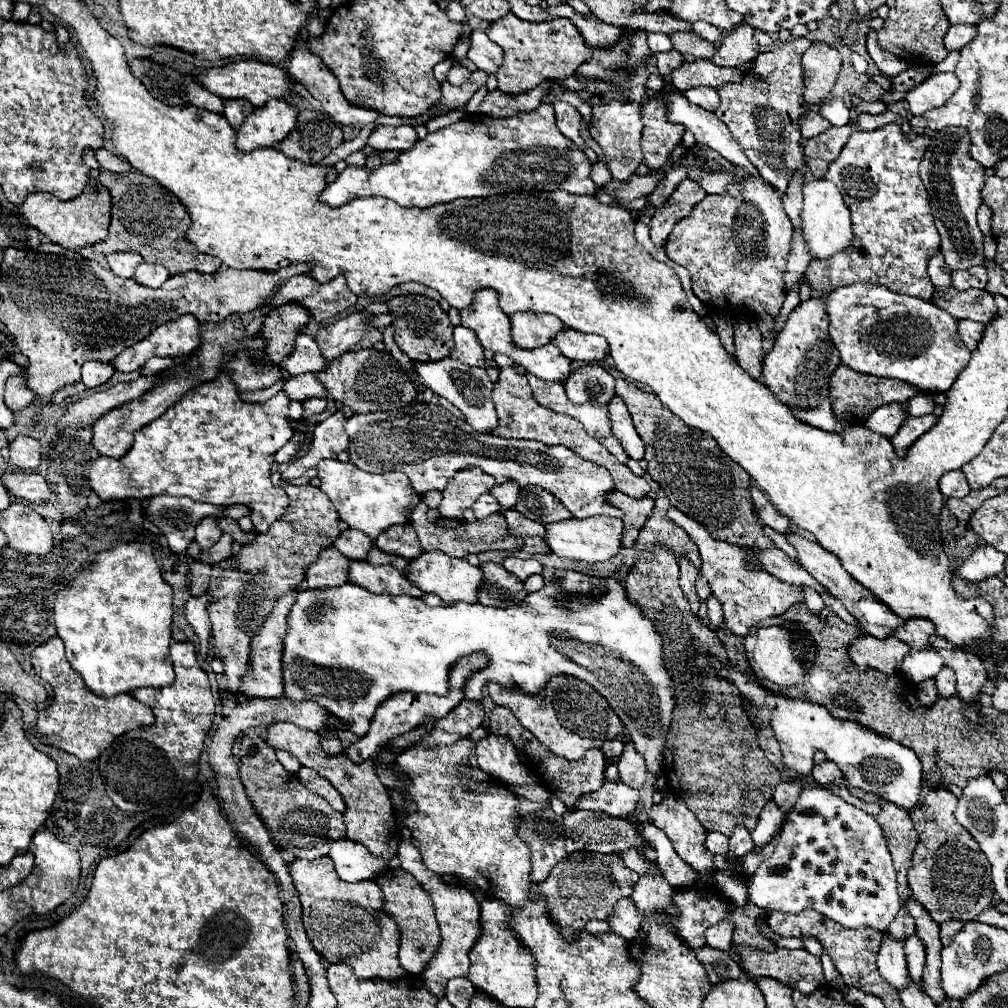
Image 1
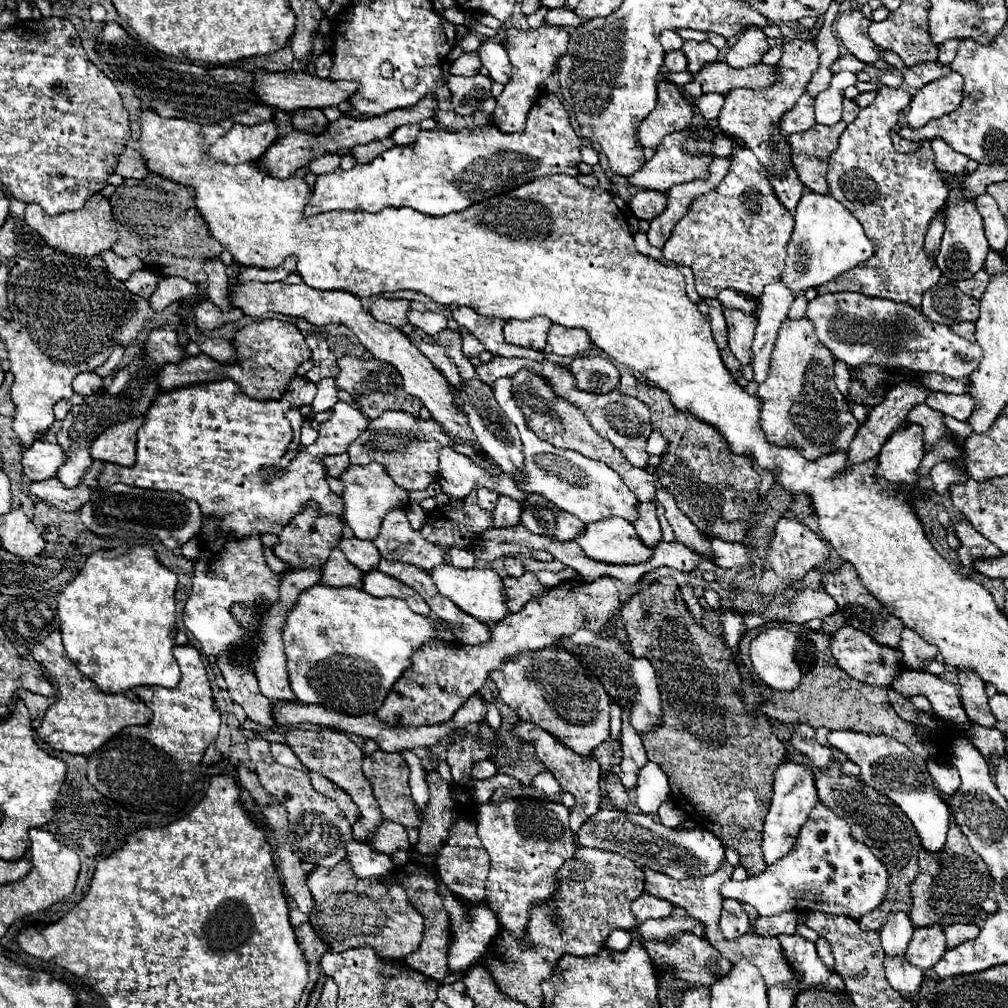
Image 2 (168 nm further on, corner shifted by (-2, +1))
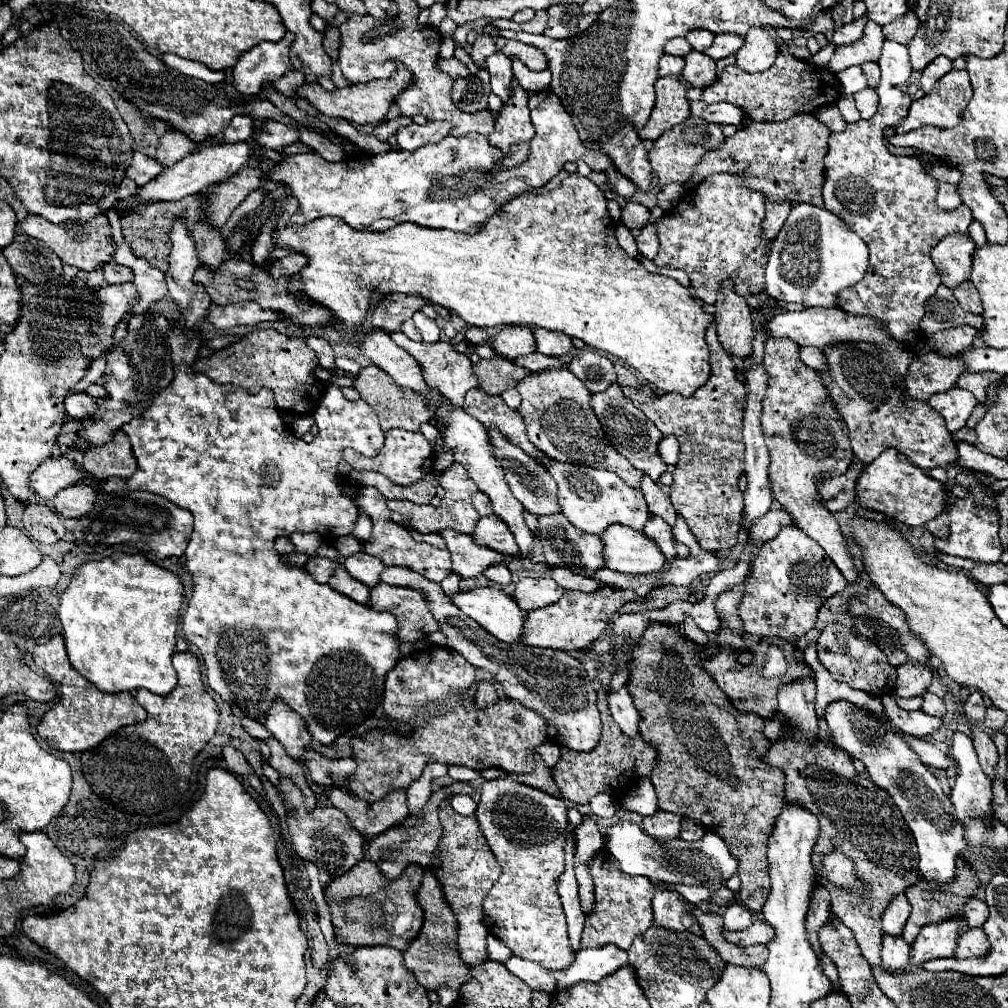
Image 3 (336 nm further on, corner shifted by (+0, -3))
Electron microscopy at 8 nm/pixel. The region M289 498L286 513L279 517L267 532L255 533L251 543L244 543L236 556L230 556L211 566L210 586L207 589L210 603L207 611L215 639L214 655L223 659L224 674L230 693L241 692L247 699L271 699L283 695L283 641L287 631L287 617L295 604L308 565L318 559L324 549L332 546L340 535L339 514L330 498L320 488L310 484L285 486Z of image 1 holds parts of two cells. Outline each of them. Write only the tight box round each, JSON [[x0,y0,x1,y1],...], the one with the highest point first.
[[207,484,340,693],[239,591,297,699]]

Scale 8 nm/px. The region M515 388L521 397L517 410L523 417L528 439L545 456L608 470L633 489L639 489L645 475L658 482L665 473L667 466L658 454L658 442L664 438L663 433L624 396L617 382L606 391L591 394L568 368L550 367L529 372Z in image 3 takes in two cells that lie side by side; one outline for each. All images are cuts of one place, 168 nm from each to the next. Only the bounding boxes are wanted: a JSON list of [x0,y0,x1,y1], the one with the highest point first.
[[515,367,645,489],[589,382,667,482]]

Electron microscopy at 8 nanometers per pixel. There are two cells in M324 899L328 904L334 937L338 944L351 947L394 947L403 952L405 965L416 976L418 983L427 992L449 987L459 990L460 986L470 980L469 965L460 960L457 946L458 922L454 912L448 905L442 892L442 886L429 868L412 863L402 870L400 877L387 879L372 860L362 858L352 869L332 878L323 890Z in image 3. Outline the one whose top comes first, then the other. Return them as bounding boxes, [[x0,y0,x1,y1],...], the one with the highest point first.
[[323,858,425,951],[403,868,470,992]]

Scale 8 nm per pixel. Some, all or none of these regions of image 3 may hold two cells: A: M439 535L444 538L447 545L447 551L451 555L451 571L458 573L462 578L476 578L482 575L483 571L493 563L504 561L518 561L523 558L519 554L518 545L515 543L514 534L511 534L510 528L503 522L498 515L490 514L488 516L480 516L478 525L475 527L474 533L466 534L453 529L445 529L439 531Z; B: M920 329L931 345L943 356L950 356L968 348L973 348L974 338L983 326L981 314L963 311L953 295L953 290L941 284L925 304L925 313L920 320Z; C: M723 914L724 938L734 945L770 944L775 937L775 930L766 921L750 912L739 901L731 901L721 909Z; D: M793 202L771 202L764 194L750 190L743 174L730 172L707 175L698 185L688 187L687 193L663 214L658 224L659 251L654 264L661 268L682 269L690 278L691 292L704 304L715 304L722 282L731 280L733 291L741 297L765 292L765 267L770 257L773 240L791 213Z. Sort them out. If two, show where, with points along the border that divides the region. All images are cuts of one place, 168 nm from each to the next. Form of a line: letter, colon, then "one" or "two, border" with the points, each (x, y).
A: two, border (471, 534), (470, 536), (480, 545), (505, 554), (519, 554)
B: two, border (977, 331), (969, 324), (961, 324), (957, 327), (938, 330), (928, 339)
C: two, border (756, 915), (741, 930), (723, 930)
D: two, border (767, 200), (764, 203), (764, 217), (761, 222), (762, 238), (764, 240), (772, 240)

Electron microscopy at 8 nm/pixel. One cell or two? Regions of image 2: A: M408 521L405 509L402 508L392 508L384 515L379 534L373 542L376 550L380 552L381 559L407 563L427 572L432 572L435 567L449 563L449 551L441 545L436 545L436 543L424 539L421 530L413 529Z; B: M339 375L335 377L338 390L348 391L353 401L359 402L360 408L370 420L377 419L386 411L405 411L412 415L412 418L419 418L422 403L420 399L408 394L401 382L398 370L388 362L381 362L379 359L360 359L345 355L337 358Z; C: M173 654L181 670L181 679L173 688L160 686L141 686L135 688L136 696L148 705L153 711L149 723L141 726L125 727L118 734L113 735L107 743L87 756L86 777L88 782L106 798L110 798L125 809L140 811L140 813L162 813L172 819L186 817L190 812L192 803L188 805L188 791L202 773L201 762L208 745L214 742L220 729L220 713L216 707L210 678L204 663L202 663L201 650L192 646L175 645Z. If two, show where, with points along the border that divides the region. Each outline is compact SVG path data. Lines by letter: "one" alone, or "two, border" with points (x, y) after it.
A: one
B: one
C: one

